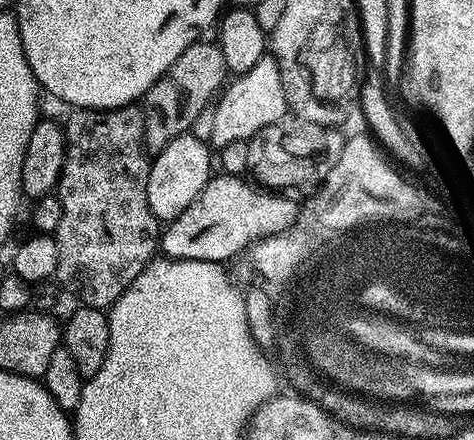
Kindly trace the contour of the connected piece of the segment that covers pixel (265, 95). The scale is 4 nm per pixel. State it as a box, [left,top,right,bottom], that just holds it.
[209,56,289,148]

